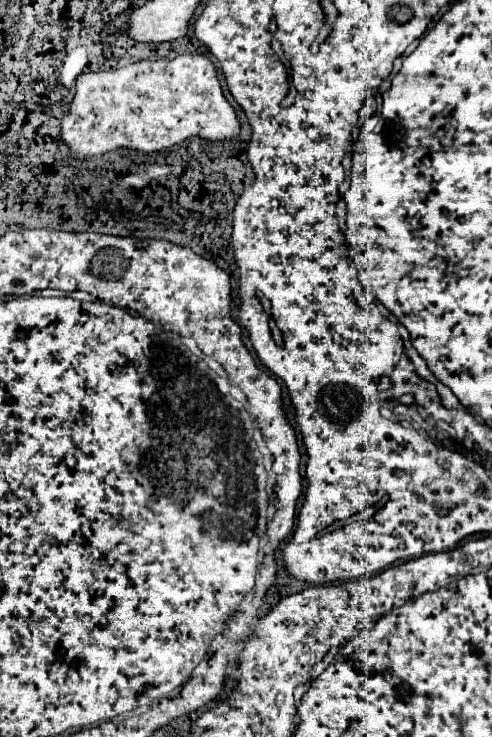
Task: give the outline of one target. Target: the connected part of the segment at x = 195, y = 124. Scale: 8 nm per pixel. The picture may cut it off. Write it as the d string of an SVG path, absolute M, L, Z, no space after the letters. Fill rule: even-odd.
M183 54L173 60L141 60L109 72L87 72L77 78L75 98L71 110L61 120L61 138L67 146L81 156L95 156L117 148L133 148L141 152L159 152L179 144L187 138L199 136L209 142L223 142L237 138L241 124L235 108L223 96L217 70L203 54Z

